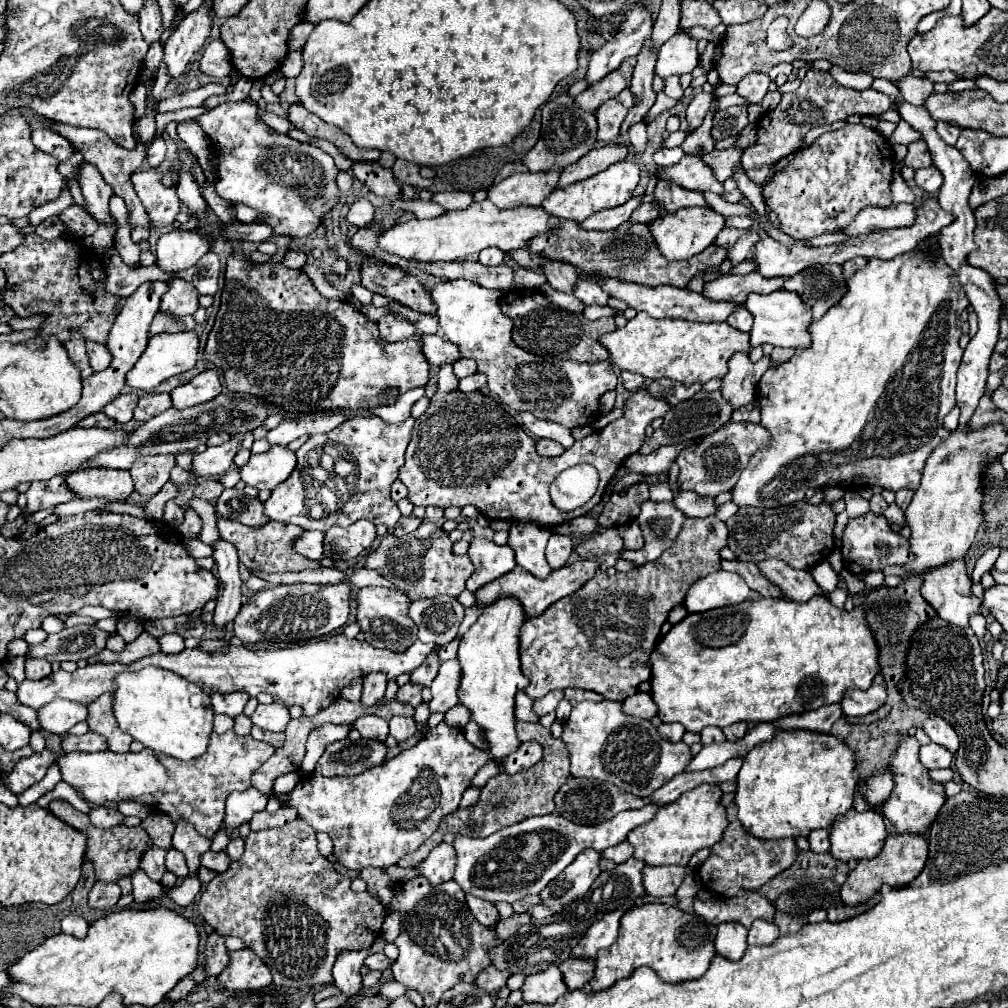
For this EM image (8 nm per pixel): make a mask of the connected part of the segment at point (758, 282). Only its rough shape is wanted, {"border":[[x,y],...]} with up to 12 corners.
{"border":[[722,276],[704,288],[710,300],[744,304],[750,292],[782,290],[786,278]]}

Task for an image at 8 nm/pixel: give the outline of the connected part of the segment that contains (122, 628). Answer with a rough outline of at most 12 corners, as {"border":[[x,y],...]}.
{"border":[[120,620],[116,632],[126,643],[135,640],[143,632],[140,622]]}

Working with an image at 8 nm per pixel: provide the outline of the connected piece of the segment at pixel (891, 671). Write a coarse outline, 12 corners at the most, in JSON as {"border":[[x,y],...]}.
{"border":[[920,580],[862,598],[888,686],[904,678],[910,636],[936,616]]}

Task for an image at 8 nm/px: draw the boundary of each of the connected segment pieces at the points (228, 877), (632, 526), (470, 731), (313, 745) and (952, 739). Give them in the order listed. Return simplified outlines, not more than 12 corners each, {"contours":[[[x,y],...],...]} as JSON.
{"contours":[[[304,820],[250,832],[198,914],[278,988],[332,984],[386,908]],[[636,522],[618,528],[626,550],[644,546],[640,526]],[[474,720],[464,731],[466,739],[479,749],[488,749],[482,729]],[[326,724],[308,734],[300,774],[314,772],[326,746],[344,740],[350,726]],[[940,716],[924,722],[922,730],[934,744],[958,750],[954,728]]]}

